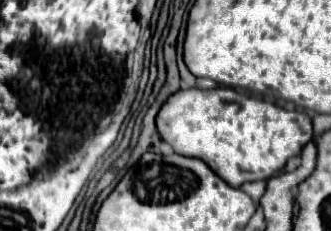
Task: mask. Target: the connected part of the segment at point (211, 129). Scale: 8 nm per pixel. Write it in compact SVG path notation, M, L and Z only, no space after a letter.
M233 88L177 90L161 106L161 110L155 118L155 124L157 124L161 138L167 144L171 144L171 148L177 154L203 160L215 174L219 174L219 178L223 178L233 188L239 188L245 182L269 180L277 170L281 170L285 166L285 162L291 156L301 154L303 146L313 138L311 118L305 112L297 112L297 110L289 112L275 104L237 94Z

